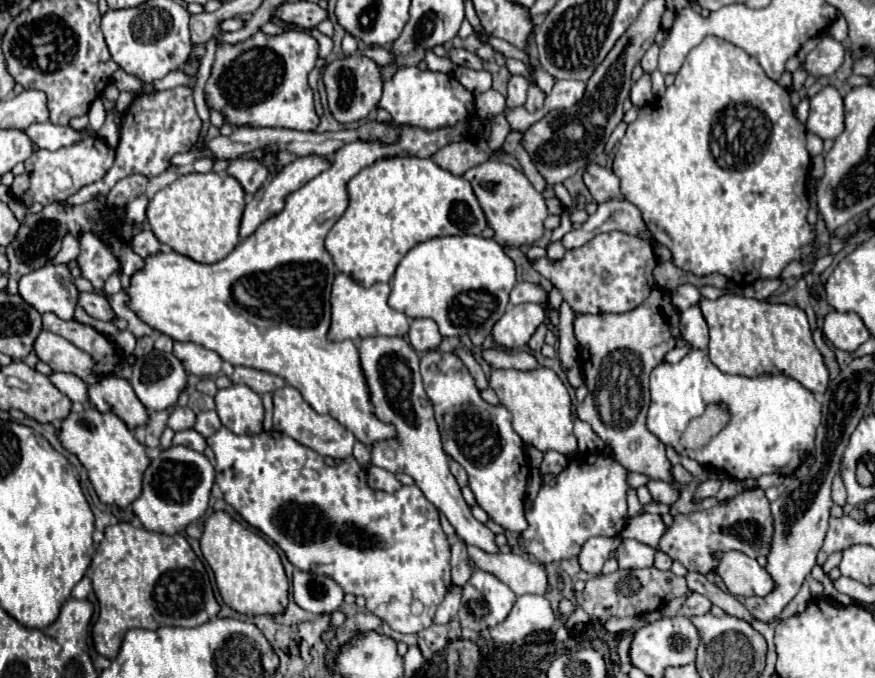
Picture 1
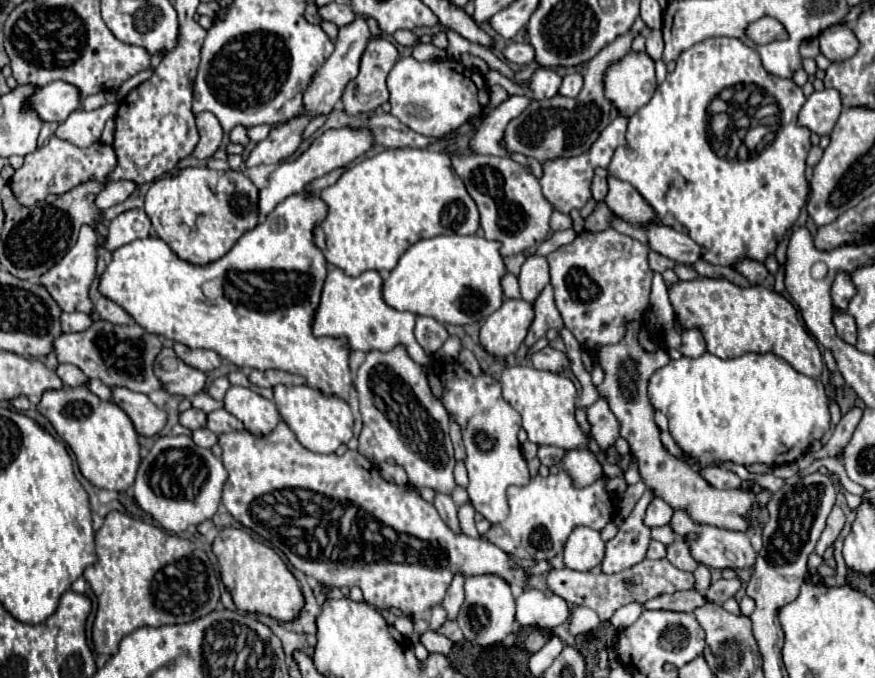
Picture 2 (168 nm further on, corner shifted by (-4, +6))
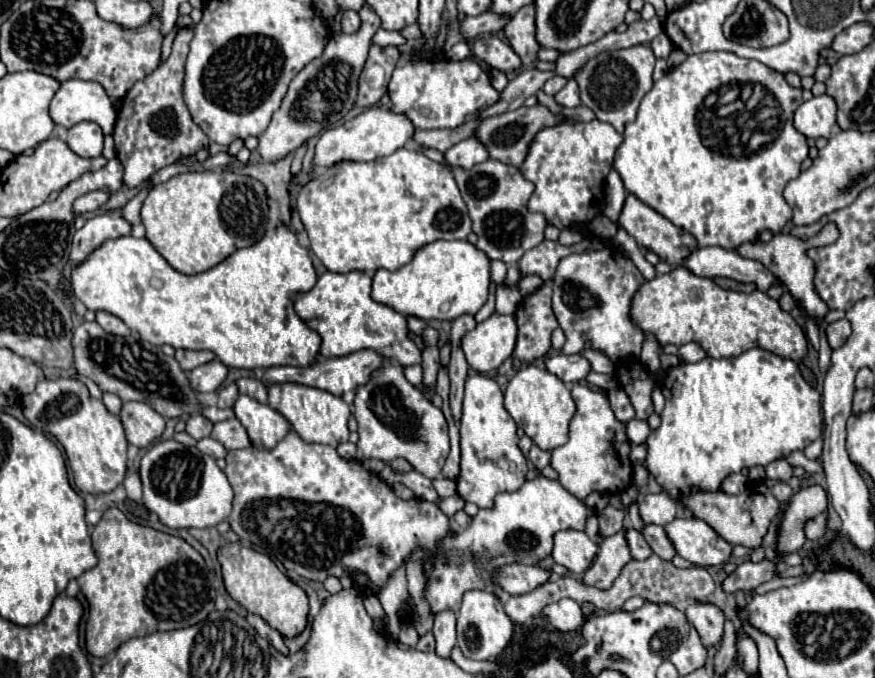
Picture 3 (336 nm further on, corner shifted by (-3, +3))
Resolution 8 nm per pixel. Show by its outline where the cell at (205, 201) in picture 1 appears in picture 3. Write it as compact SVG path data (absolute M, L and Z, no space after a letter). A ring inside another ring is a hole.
M197 171L197 173L181 173L171 177L165 183L155 185L147 199L143 201L141 219L147 229L147 239L151 245L163 255L163 259L177 271L195 275L203 273L217 263L221 263L225 257L229 257L235 249L253 245L263 237L265 225L267 225L267 193L265 187L249 177L235 175L231 171L227 173L215 173L215 171Z

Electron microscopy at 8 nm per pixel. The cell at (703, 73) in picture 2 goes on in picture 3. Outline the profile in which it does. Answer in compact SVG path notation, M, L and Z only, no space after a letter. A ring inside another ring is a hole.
M709 51L687 57L679 67L671 69L663 79L655 81L653 89L643 97L637 119L625 127L623 145L615 153L613 169L621 175L625 189L639 197L645 205L667 217L673 225L689 231L699 247L719 245L723 249L737 249L743 243L755 243L763 231L777 235L793 217L791 207L783 199L783 189L791 179L799 177L801 161L807 157L807 137L793 127L793 113L803 103L801 89L793 89L783 75L767 69L755 59L743 59L729 51ZM729 83L759 83L777 101L771 115L755 113L759 123L759 143L745 143L745 131L733 139L705 141L697 127L697 109L703 99Z

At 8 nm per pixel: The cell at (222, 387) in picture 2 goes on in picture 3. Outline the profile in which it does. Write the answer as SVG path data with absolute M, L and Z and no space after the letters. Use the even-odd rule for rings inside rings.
M231 383L231 385L227 385L227 387L223 387L223 389L219 389L219 401L217 401L217 407L233 407L233 403L235 403L235 399L239 397L239 391L237 391L237 385L235 383Z

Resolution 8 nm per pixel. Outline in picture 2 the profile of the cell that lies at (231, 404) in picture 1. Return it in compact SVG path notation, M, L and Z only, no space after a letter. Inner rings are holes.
M232 386L226 392L224 408L234 414L250 434L256 436L268 436L282 420L272 400L266 400L244 386Z

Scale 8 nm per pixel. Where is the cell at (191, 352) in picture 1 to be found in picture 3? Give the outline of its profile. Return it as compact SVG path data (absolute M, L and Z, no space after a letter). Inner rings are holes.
M177 349L175 351L175 359L181 365L183 371L191 371L199 365L211 363L215 359L215 353L211 351L187 351L187 349Z

